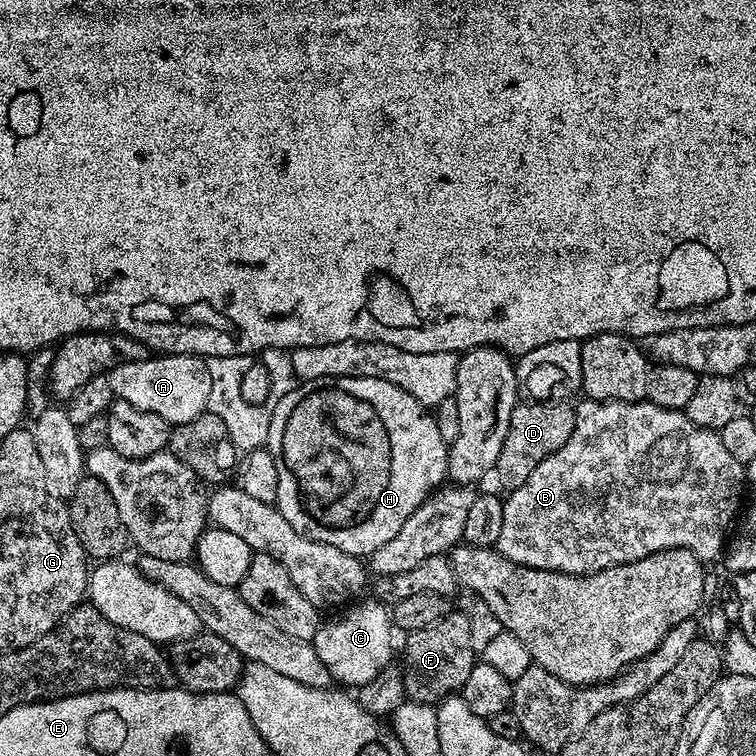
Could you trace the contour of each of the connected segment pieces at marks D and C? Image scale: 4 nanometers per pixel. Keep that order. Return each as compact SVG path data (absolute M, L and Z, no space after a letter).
M528 400L517 403L514 414L510 414L510 430L506 430L506 442L502 442L502 454L498 454L498 462L494 476L500 479L504 490L522 486L530 474L538 467L538 462L546 462L554 450L562 450L570 434L574 434L576 409L571 403L559 400Z
M361 599L345 607L341 611L345 612L341 616L334 617L333 620L325 619L310 641L318 658L322 658L322 666L330 670L332 679L337 685L365 684L370 682L370 678L378 678L380 671L393 663L392 632L394 633L394 625L389 605L379 599L371 599Z

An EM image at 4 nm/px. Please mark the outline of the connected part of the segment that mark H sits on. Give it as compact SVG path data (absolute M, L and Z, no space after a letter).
M322 377L316 381L303 381L297 383L278 402L274 410L274 418L270 418L270 430L268 431L268 453L274 458L274 466L278 469L278 494L276 495L275 507L279 508L282 518L294 526L303 536L309 536L311 540L326 542L330 546L338 546L351 556L361 558L371 557L378 546L386 546L402 525L406 518L418 510L428 501L428 497L445 483L448 475L448 445L444 443L442 434L438 434L436 417L425 405L419 404L406 390L394 386L394 382L386 382L382 378L374 377Z

